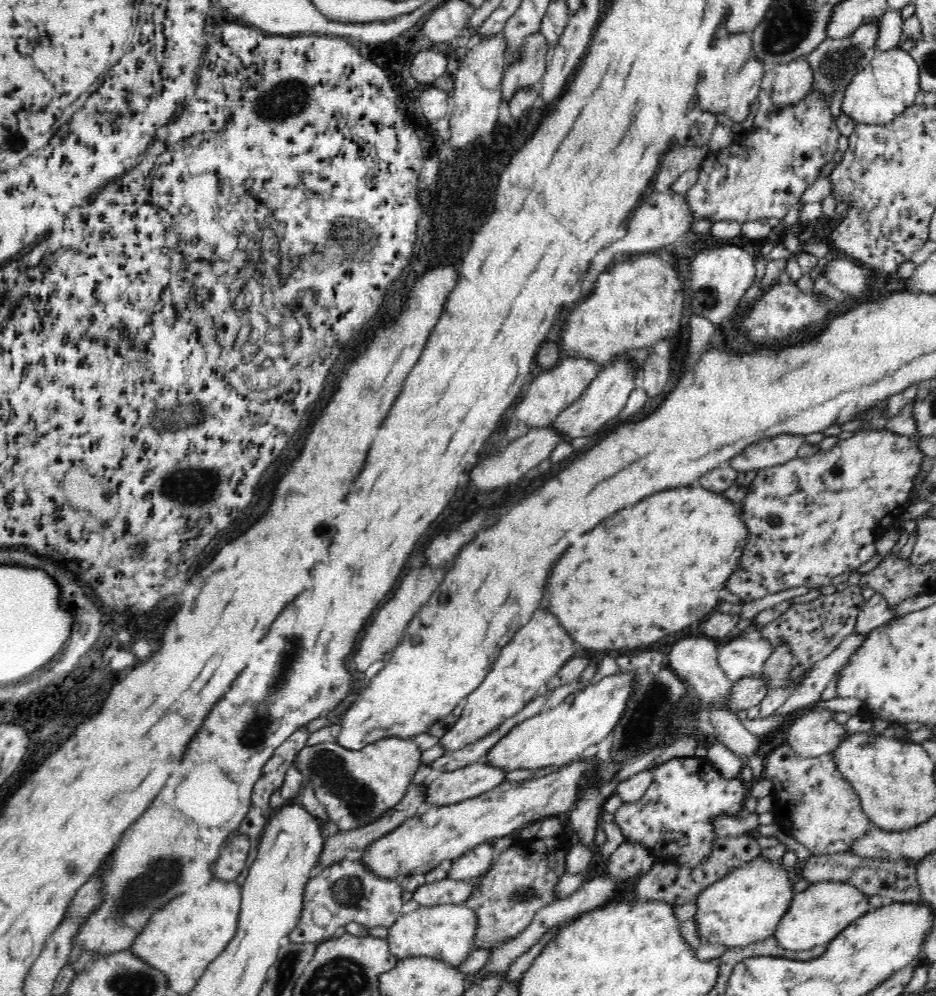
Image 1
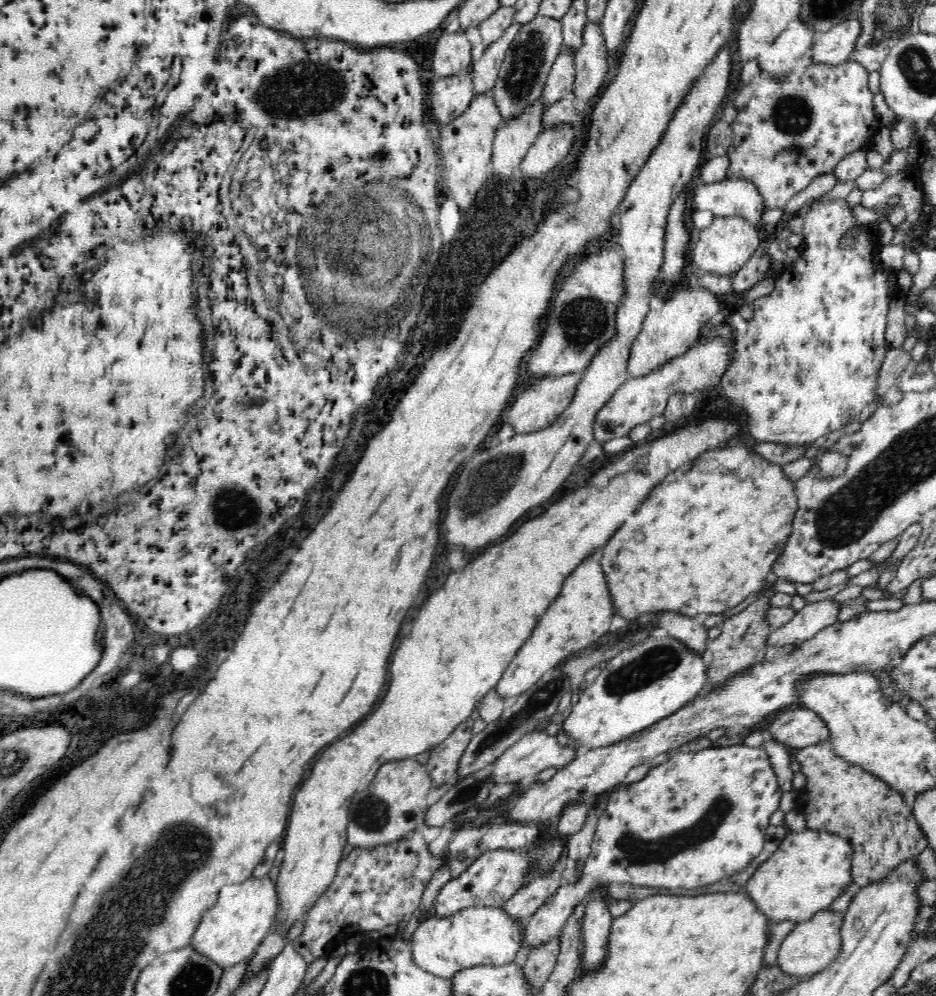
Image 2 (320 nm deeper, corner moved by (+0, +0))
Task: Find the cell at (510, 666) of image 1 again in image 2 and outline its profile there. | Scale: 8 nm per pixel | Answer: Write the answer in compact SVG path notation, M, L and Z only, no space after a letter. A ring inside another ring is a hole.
M594 556L580 562L578 568L566 578L560 594L548 605L534 632L523 642L495 687L497 694L507 703L520 697L546 673L560 668L609 632L615 610L606 580L600 560Z

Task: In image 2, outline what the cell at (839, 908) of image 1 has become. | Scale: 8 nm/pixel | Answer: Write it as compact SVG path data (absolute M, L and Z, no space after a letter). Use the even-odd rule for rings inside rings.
M828 908L816 912L810 920L798 923L780 945L777 964L786 974L809 978L812 975L828 968L828 965L840 954L841 924L843 914L831 911Z

